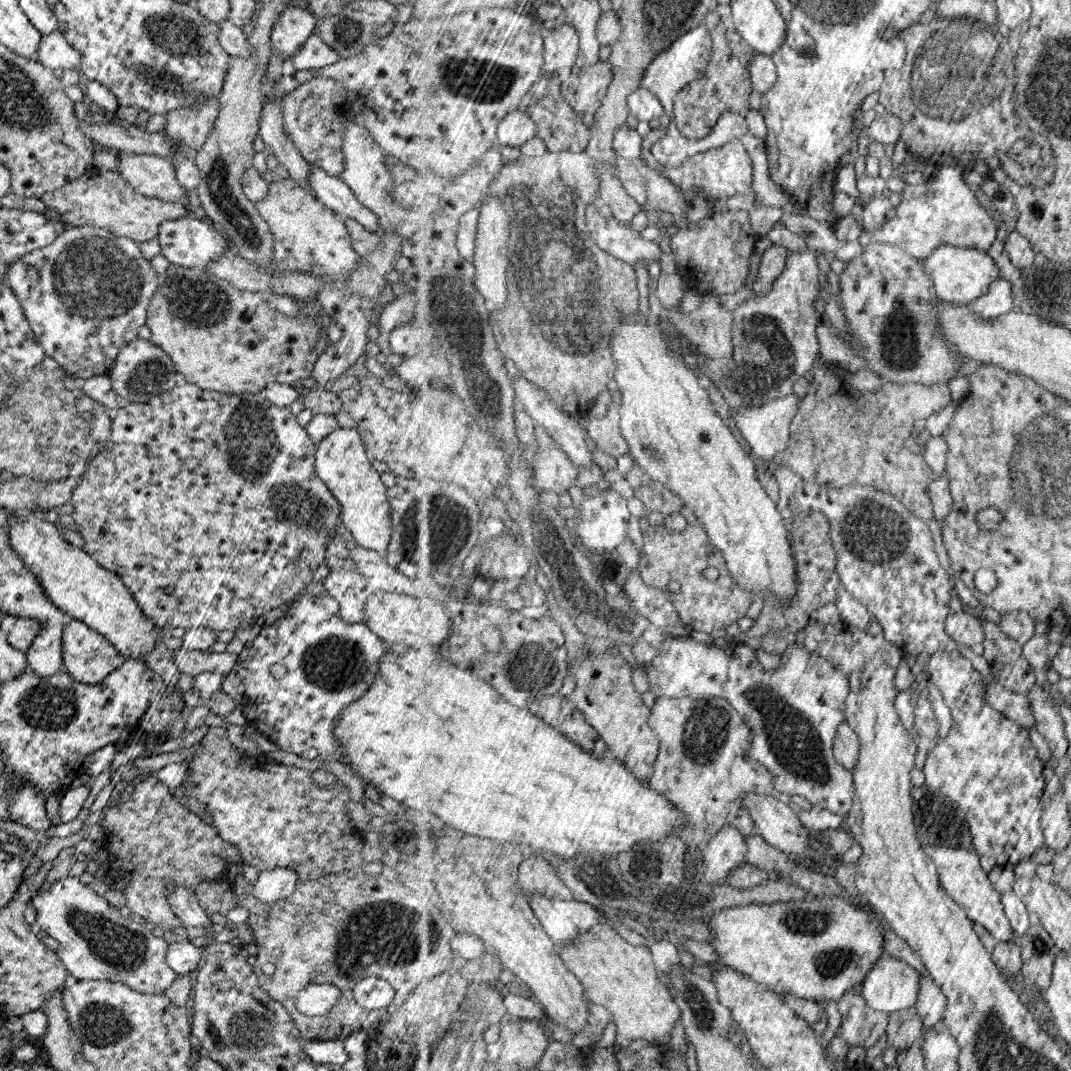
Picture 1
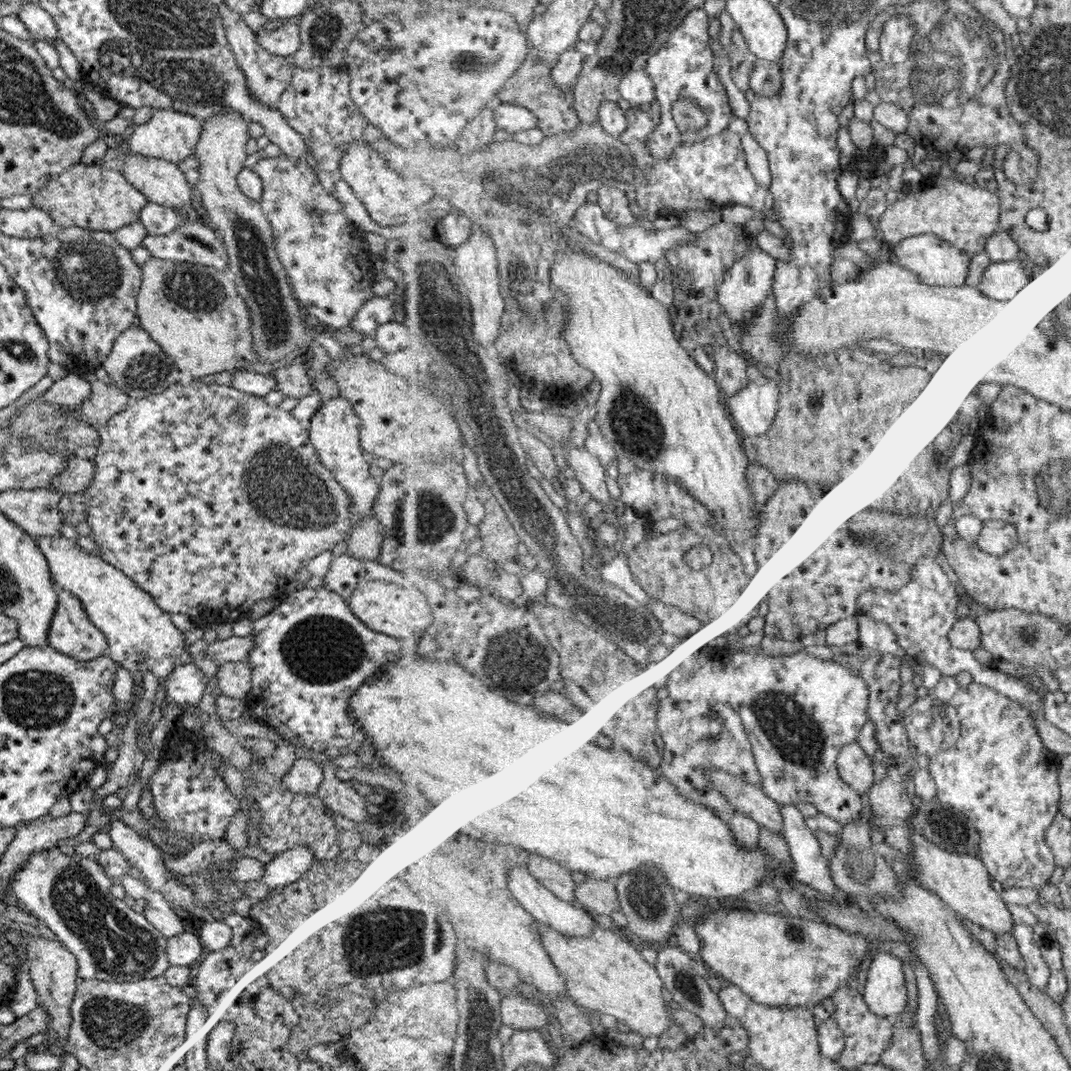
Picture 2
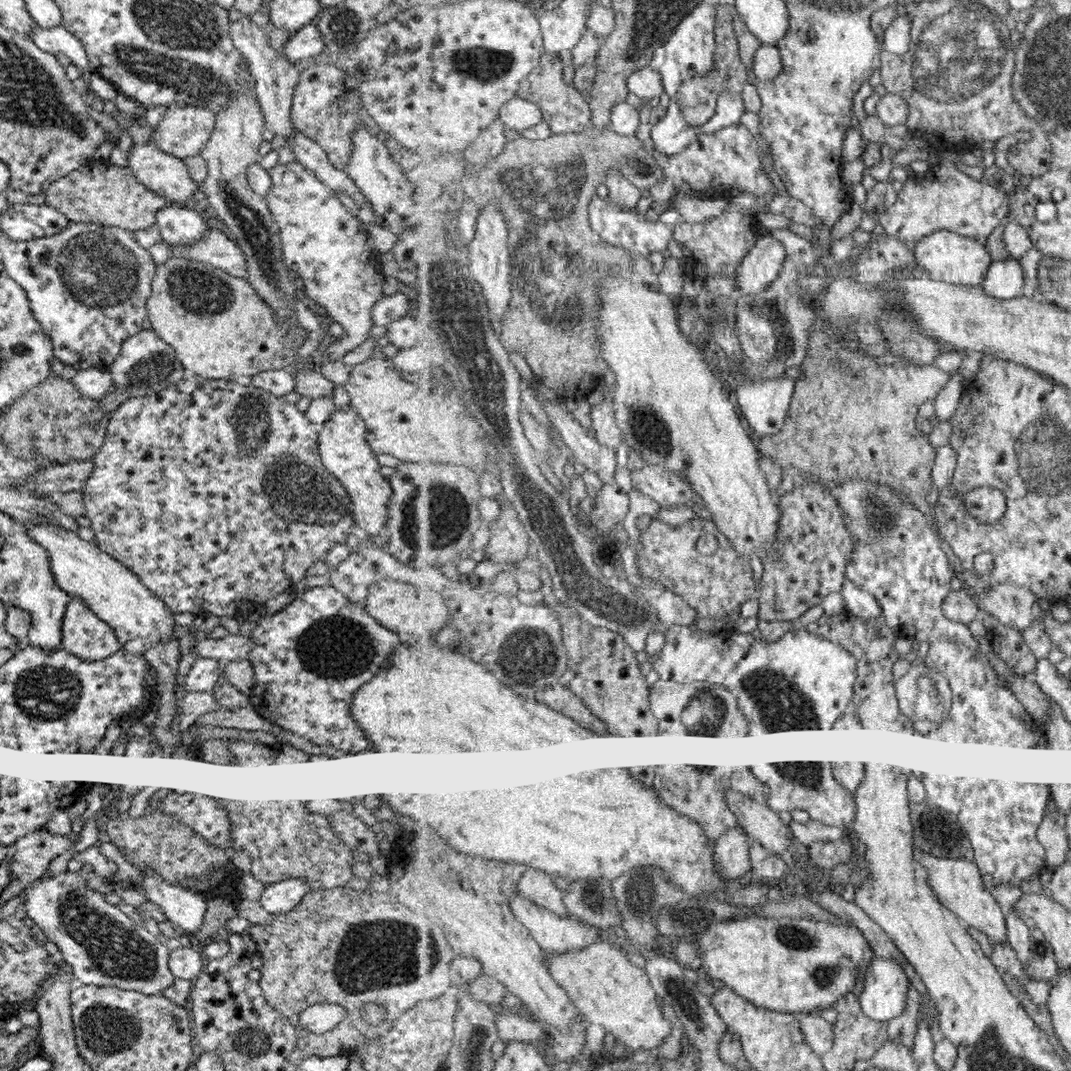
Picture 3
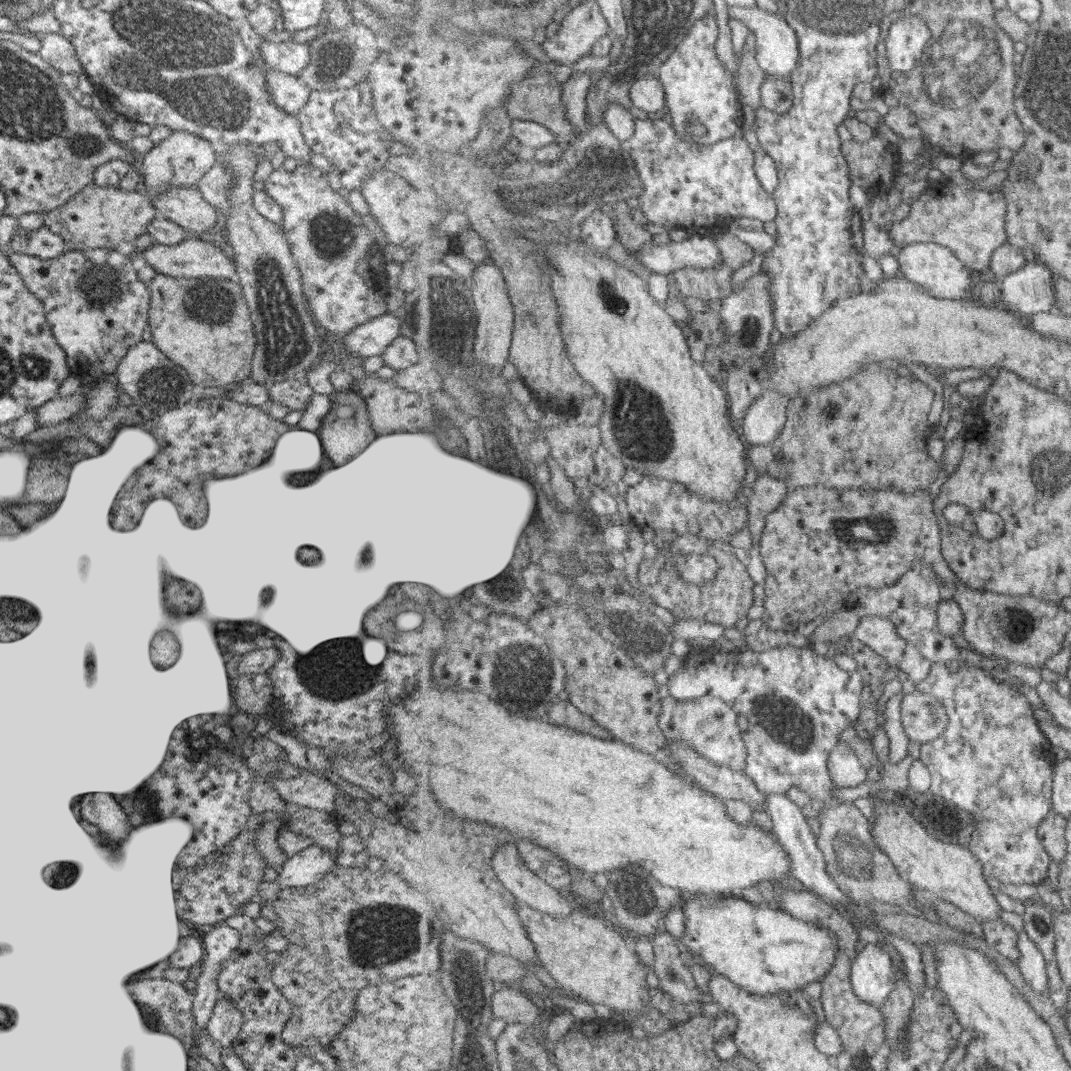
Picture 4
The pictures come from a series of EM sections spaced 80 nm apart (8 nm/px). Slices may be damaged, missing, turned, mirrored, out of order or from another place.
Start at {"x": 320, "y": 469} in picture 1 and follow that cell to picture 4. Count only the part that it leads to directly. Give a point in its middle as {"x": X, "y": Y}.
{"x": 346, "y": 436}

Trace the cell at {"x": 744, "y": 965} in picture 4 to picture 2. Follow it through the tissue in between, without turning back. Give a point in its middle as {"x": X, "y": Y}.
{"x": 783, "y": 962}

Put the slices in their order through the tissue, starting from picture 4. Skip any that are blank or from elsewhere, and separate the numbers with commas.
4, 2, 3, 1

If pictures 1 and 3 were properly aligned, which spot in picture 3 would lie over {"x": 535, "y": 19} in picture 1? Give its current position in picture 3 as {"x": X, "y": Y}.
{"x": 535, "y": 3}

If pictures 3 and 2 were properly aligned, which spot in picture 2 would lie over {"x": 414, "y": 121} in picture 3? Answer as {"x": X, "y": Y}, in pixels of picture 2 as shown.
{"x": 400, "y": 120}

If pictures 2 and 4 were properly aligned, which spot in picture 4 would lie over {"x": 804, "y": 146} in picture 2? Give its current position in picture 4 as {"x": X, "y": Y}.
{"x": 811, "y": 154}

